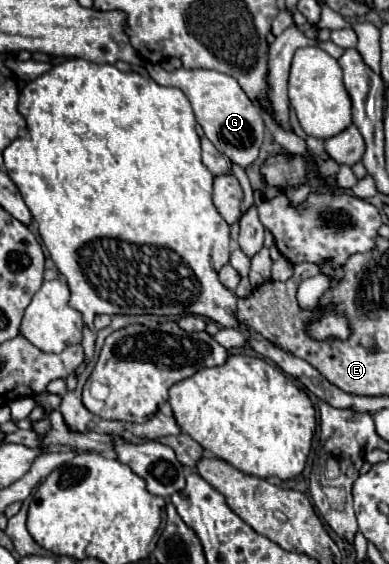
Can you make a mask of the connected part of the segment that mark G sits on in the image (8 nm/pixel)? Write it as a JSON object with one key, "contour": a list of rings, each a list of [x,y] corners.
{"contour":[[[152,63],[146,65],[146,71],[158,85],[178,87],[184,91],[184,95],[188,97],[194,109],[196,121],[204,129],[204,135],[232,163],[246,169],[256,161],[264,139],[264,121],[234,77],[212,69],[184,69],[184,67],[168,73],[160,65],[152,65]]]}

